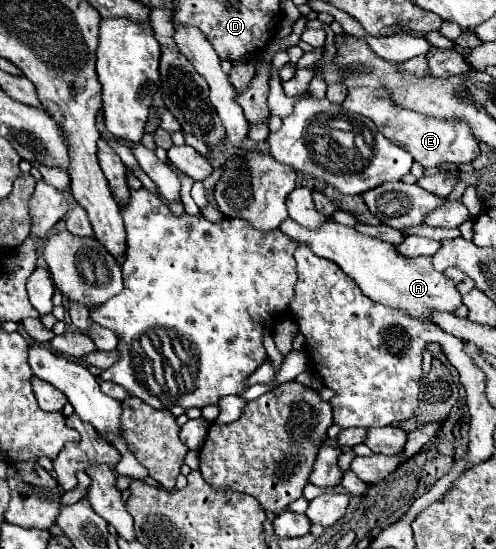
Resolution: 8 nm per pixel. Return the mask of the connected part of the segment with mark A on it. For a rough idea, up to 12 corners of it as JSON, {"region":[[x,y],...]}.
{"region":[[332,219],[278,229],[334,261],[376,303],[424,323],[462,295],[430,257]]}

